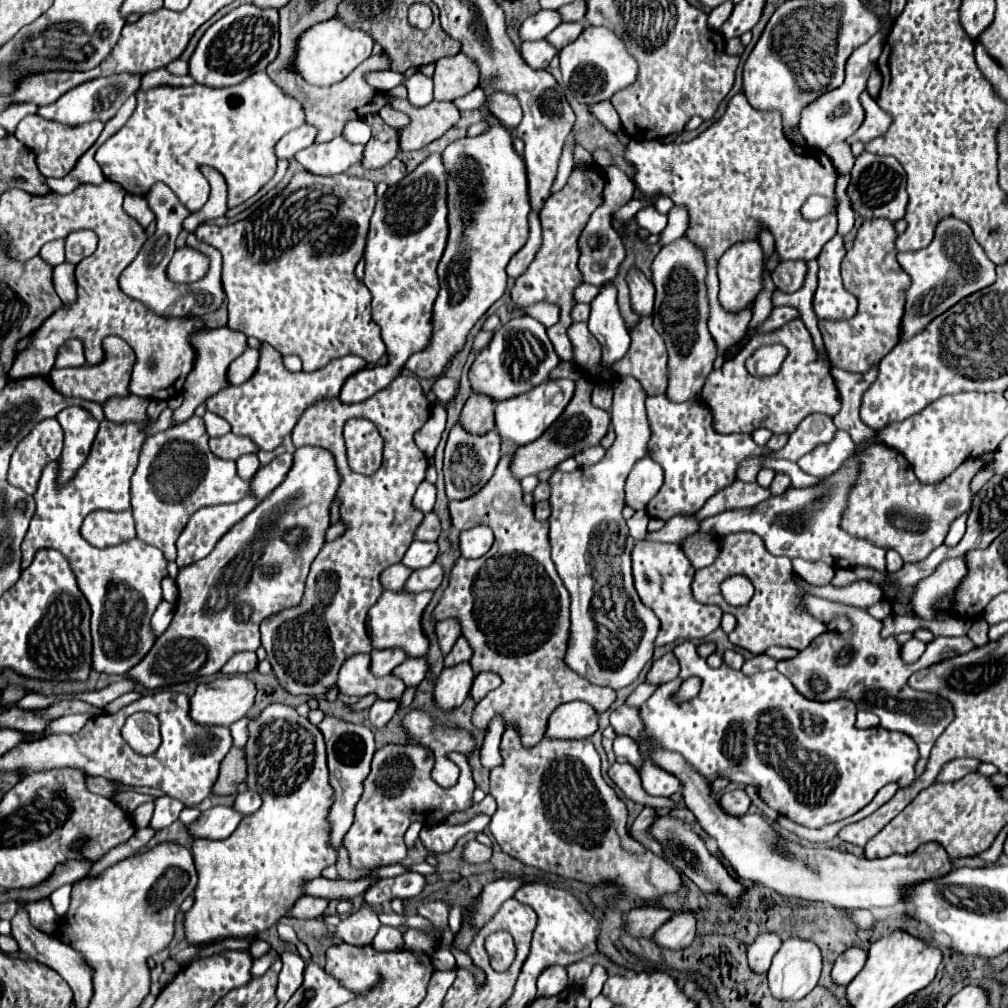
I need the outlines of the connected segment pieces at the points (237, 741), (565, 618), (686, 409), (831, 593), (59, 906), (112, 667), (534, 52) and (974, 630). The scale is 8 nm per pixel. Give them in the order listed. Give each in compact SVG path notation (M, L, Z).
M252 715L252 717L242 717L240 721L236 721L236 723L232 723L232 735L234 735L234 747L244 747L246 745L246 741L248 741L248 723L252 721L252 719L256 719L256 715Z
M512 453L502 455L494 477L476 495L464 501L450 501L448 505L454 527L464 527L464 529L476 525L492 527L494 545L480 559L456 561L450 573L450 585L444 591L438 607L434 609L434 621L458 617L462 625L462 633L468 639L470 647L474 649L474 657L470 661L474 671L494 671L502 677L502 687L498 687L498 693L488 693L476 705L472 717L474 725L486 729L488 721L500 713L504 715L506 723L518 725L522 743L534 745L544 737L548 729L548 717L558 705L580 699L590 703L598 713L602 713L614 703L616 693L610 687L598 687L588 683L584 677L576 675L564 663L568 637L570 637L570 595L562 579L558 577L554 561L550 559L548 521L536 521L534 509L522 501L522 487L520 481L512 475L510 463L512 463Z
M652 395L646 399L652 437L648 451L652 461L664 469L664 485L648 503L648 515L668 521L672 515L694 514L720 489L736 481L736 471L746 459L762 459L768 469L786 473L796 487L810 487L818 479L806 475L796 463L786 459L772 459L768 447L758 447L750 435L722 435L712 427L712 411L706 403L690 399L672 403L666 395Z
M796 575L798 583L802 587L806 587L808 593L814 593L818 597L826 597L830 601L838 601L838 603L846 603L846 605L854 605L854 607L860 607L860 609L868 609L872 607L874 603L878 603L882 599L882 591L878 587L874 587L872 583L868 581L856 581L848 587L832 587L832 585L826 585L826 587L810 587L804 583L804 579L800 579Z
M62 885L58 887L56 891L50 893L48 901L52 903L54 911L58 917L62 917L66 911L68 911L68 905L70 905L70 891L72 891L72 885Z
M152 399L146 409L148 421L144 423L112 423L104 419L92 451L76 475L68 483L58 485L54 479L58 463L50 463L44 467L38 491L34 493L36 513L22 543L22 569L32 563L38 549L58 549L68 557L78 587L92 607L92 669L98 673L124 675L152 649L154 633L150 619L162 601L160 583L168 575L168 563L154 545L140 539L98 549L82 539L80 527L84 517L96 509L124 511L130 507L130 477L138 467L140 449L148 437L146 427L158 421L166 407L166 401Z
M540 39L540 41L524 41L520 53L530 67L546 69L548 63L558 55L558 49L550 45L546 39Z
M974 621L970 631L968 631L968 637L978 645L978 647L984 647L990 643L988 639L988 623L986 621Z

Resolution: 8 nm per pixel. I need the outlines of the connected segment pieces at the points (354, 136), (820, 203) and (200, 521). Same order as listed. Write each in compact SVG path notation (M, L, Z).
M358 119L358 121L350 121L346 123L346 131L344 131L344 137L352 143L366 143L370 139L370 127L364 119Z
M810 197L801 209L802 216L810 221L830 215L834 211L834 203L828 197Z
M246 495L242 501L238 501L234 505L214 505L214 507L206 507L202 511L196 511L190 517L188 525L184 527L184 531L182 531L182 535L180 535L178 543L176 543L176 547L178 547L178 559L176 559L178 569L180 567L188 567L188 565L200 561L202 557L206 557L214 549L214 545L218 543L218 539L222 539L222 535L228 533L228 529L232 525L236 525L238 521L242 521L258 503L260 501L254 495Z

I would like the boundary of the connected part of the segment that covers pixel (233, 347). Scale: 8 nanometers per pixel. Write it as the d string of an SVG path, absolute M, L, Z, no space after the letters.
M218 327L218 329L204 329L200 333L194 335L192 339L194 343L194 349L198 351L198 361L194 365L194 369L190 371L188 379L186 379L186 395L184 395L184 403L174 411L174 419L178 423L186 421L192 417L194 409L198 405L202 405L208 397L216 395L218 391L226 389L230 383L228 383L228 365L241 355L248 347L247 337L242 333L236 333L228 327Z

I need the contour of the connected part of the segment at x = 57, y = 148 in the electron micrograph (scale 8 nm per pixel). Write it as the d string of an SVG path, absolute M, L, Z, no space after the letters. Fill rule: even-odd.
M28 115L20 121L14 135L26 147L32 147L36 151L38 169L42 173L46 173L46 177L62 179L74 169L76 161L96 143L96 139L100 137L103 129L104 123L102 121L90 121L83 125L76 125L76 127L68 127L68 125L60 125L56 121L48 121L40 115Z

